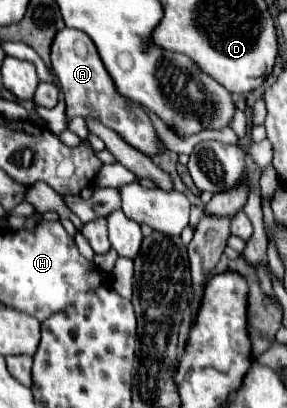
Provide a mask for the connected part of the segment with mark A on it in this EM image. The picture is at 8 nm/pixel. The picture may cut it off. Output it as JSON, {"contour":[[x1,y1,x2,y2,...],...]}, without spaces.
{"contour":[[62,28,52,40,50,60,66,94,66,116,68,118,96,116,108,128,114,128,120,136,124,136,128,144,132,144,134,148,140,148,140,152,158,156,158,138,156,138,150,118,138,106,132,106,122,94,116,92,112,78,108,76,96,52,96,46,88,34,80,30,72,30,72,28]]}

